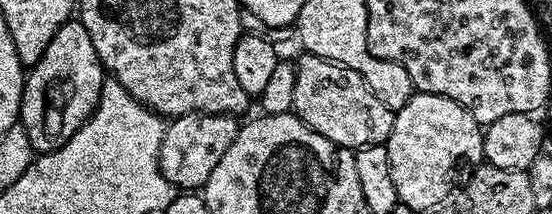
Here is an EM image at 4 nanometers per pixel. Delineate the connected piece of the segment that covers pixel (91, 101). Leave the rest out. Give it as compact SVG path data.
M70 19L58 27L54 39L50 39L50 47L42 51L42 59L27 70L24 79L18 121L24 126L26 135L30 135L30 143L37 154L62 147L88 122L100 104L105 80L106 70L100 64L92 36L84 24L78 19Z

